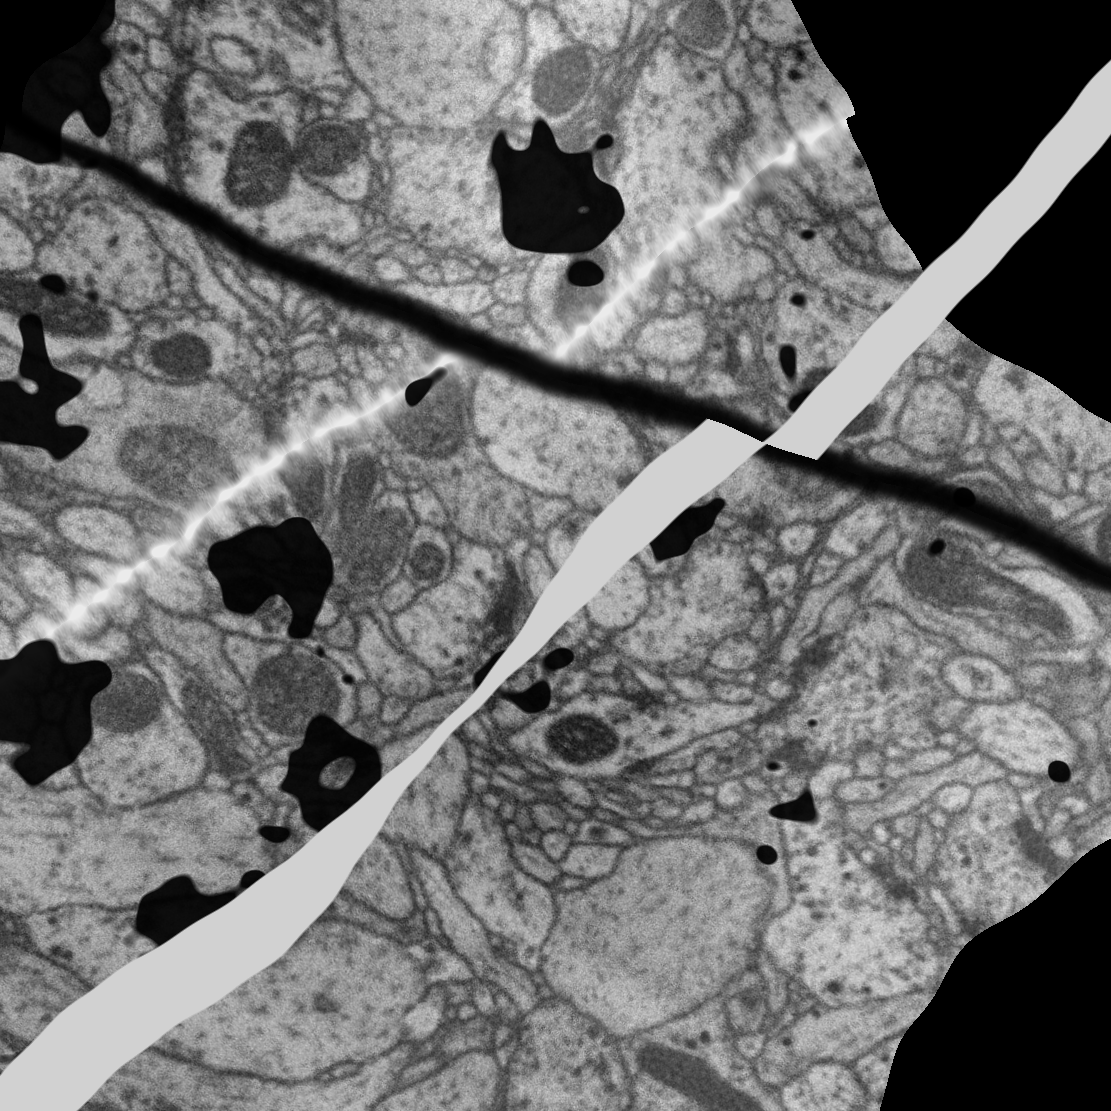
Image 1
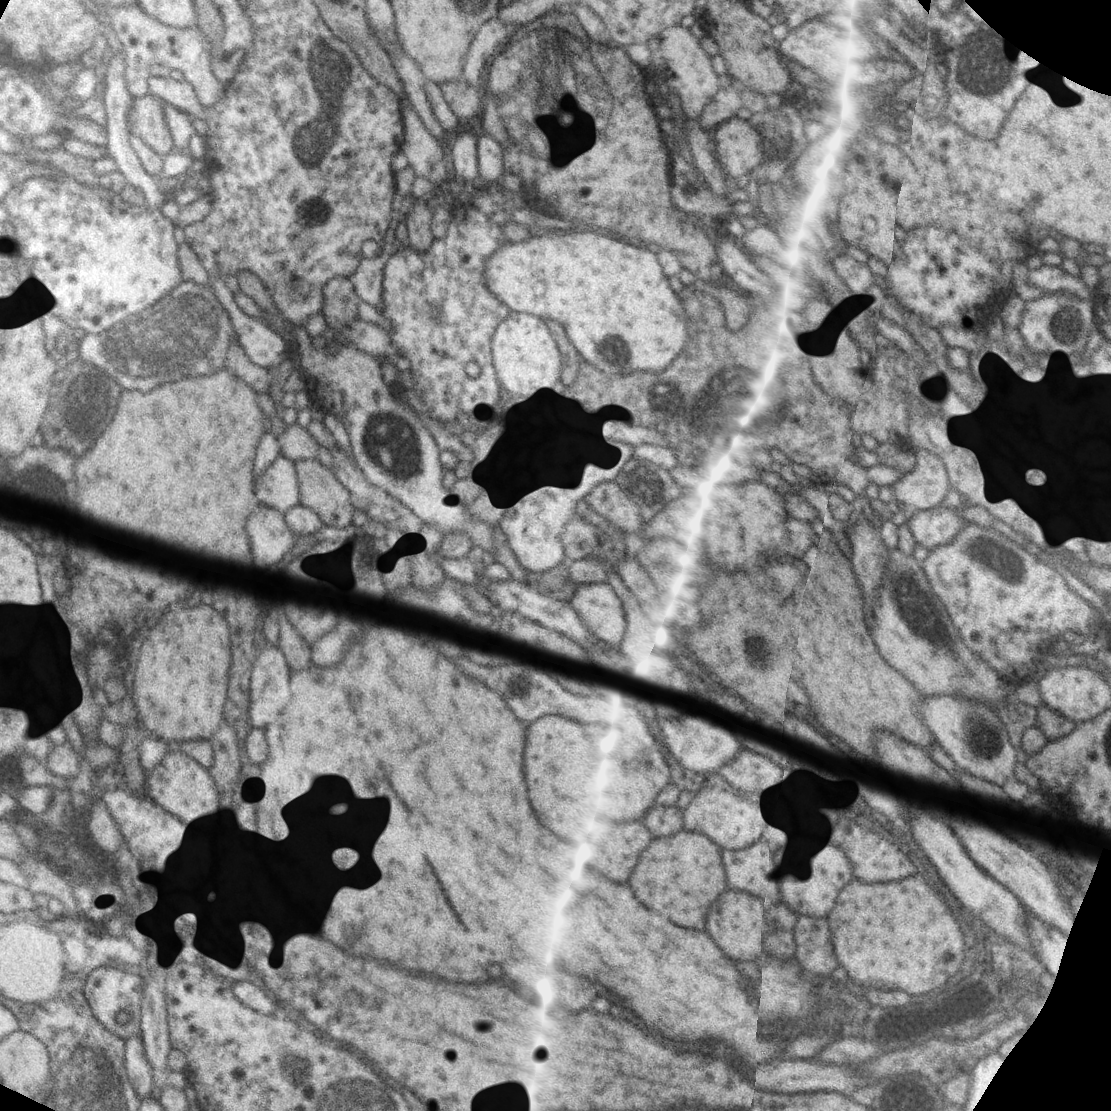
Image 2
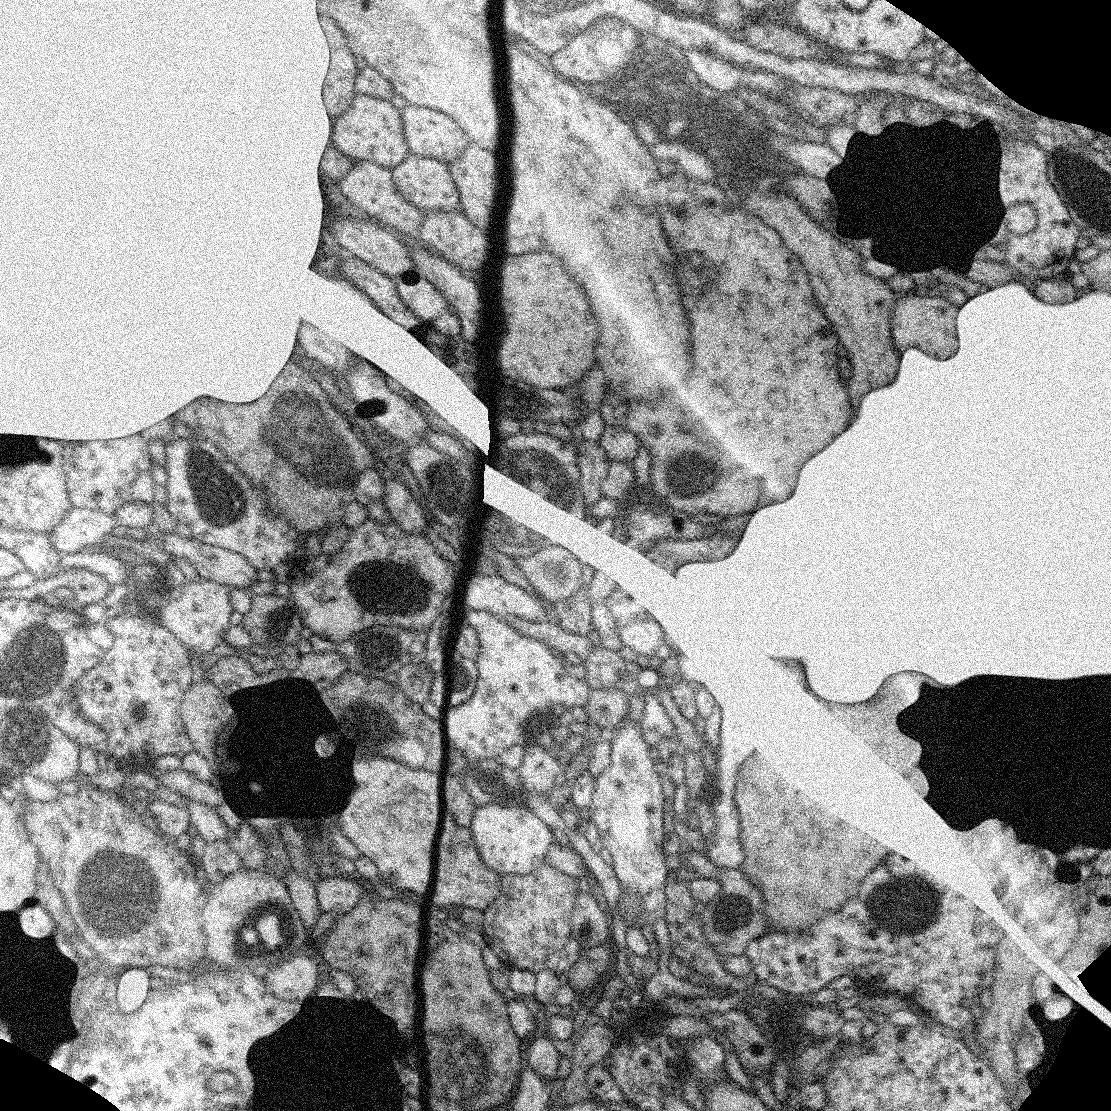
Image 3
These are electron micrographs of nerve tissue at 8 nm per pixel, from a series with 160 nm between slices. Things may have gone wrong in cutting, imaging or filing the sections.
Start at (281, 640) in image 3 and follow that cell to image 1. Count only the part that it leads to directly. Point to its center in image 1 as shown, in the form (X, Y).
(316, 359)

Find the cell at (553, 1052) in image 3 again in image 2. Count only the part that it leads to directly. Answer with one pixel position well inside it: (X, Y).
(484, 43)

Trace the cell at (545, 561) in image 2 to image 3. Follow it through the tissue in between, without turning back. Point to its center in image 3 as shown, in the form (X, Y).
(519, 678)

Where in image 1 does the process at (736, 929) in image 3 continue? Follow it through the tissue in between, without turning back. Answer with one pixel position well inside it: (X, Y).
(756, 822)

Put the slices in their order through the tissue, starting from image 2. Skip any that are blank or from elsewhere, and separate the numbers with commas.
2, 1, 3

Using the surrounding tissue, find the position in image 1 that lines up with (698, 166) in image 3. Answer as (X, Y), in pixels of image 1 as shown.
(42, 952)

